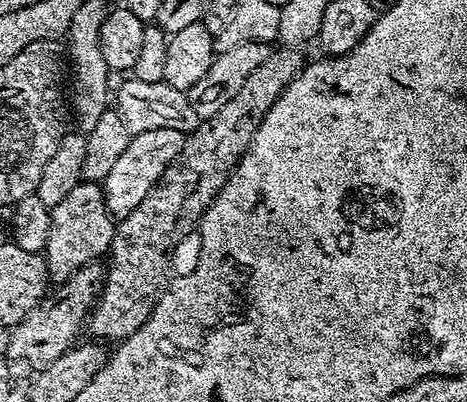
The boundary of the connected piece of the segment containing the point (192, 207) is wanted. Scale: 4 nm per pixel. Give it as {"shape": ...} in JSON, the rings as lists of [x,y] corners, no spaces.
{"shape":[[[269,49],[266,60],[262,60],[262,64],[258,64],[258,68],[250,72],[246,84],[242,84],[241,90],[234,95],[234,100],[230,100],[230,104],[226,104],[214,116],[203,119],[196,131],[185,137],[182,152],[178,152],[166,172],[162,172],[158,184],[154,184],[154,188],[150,188],[150,192],[146,194],[146,200],[142,200],[142,204],[138,204],[138,208],[134,208],[130,216],[117,221],[114,240],[107,252],[104,287],[86,324],[87,329],[90,328],[91,337],[98,340],[105,340],[107,337],[114,340],[113,342],[123,341],[136,332],[152,314],[157,296],[165,285],[168,262],[176,250],[176,245],[191,230],[193,233],[199,227],[200,219],[207,215],[210,204],[219,194],[224,193],[226,180],[232,177],[232,171],[239,167],[240,157],[247,154],[249,146],[253,145],[256,129],[264,122],[264,117],[272,112],[274,102],[288,89],[288,85],[296,80],[306,65],[306,59],[300,55],[303,53],[299,49],[279,49]]]}

